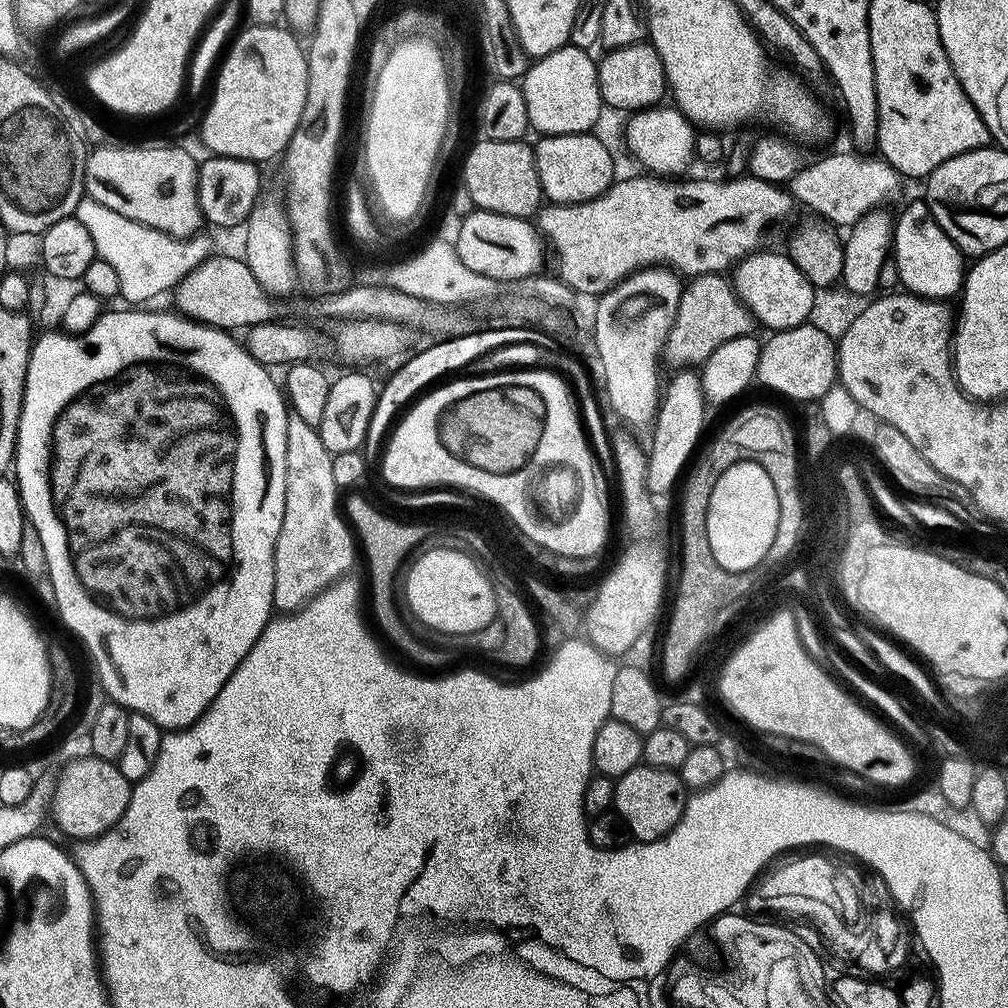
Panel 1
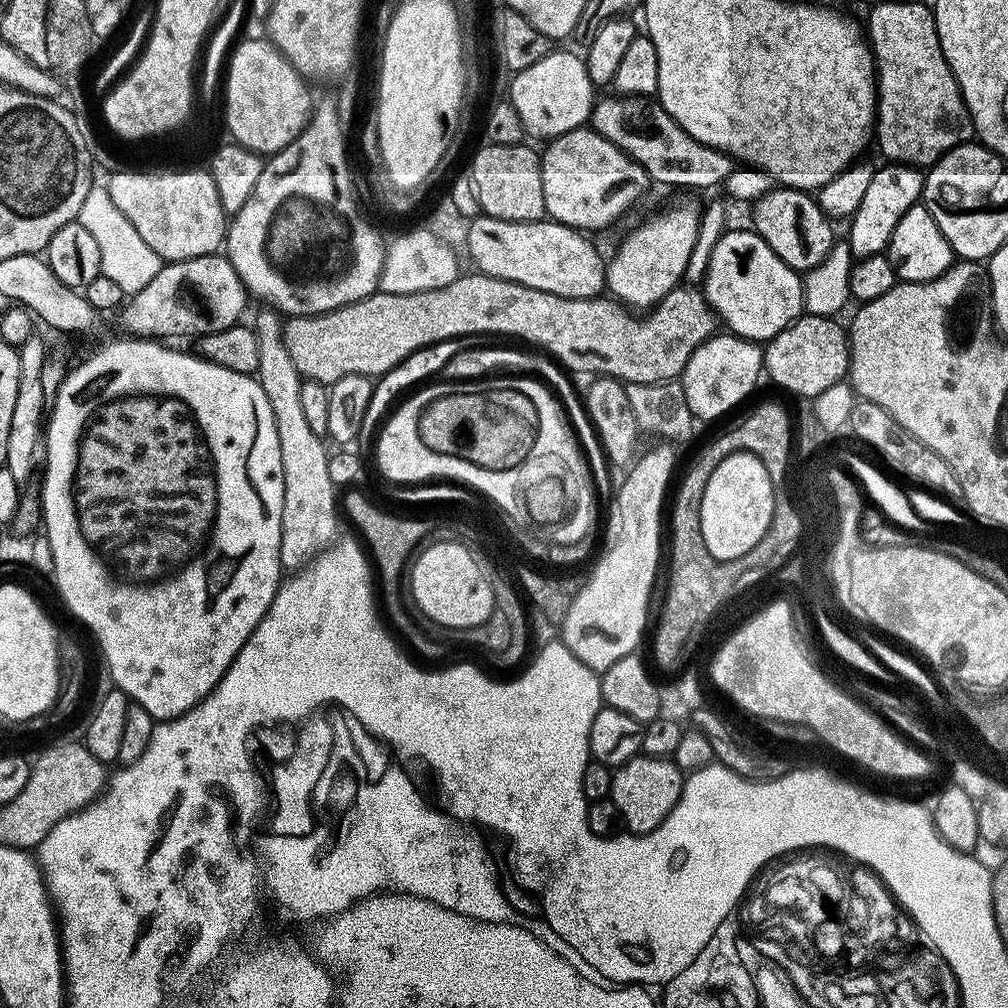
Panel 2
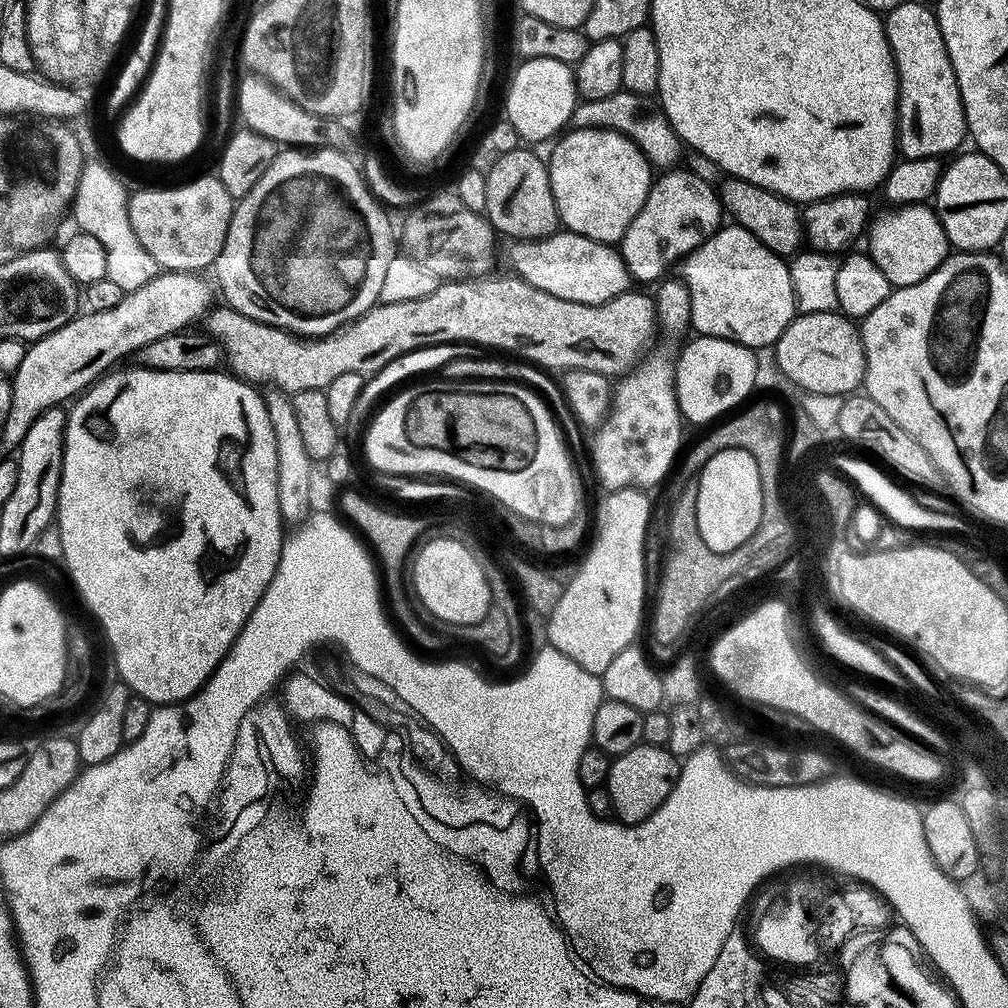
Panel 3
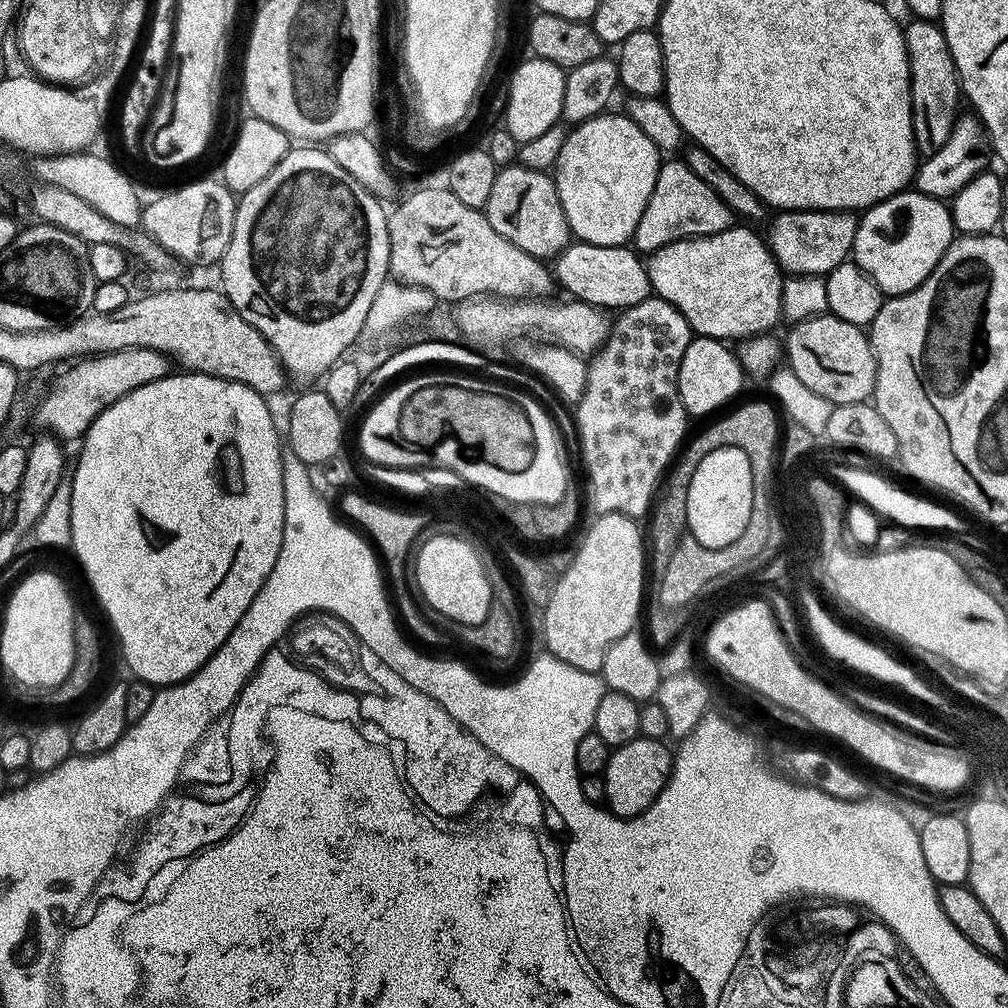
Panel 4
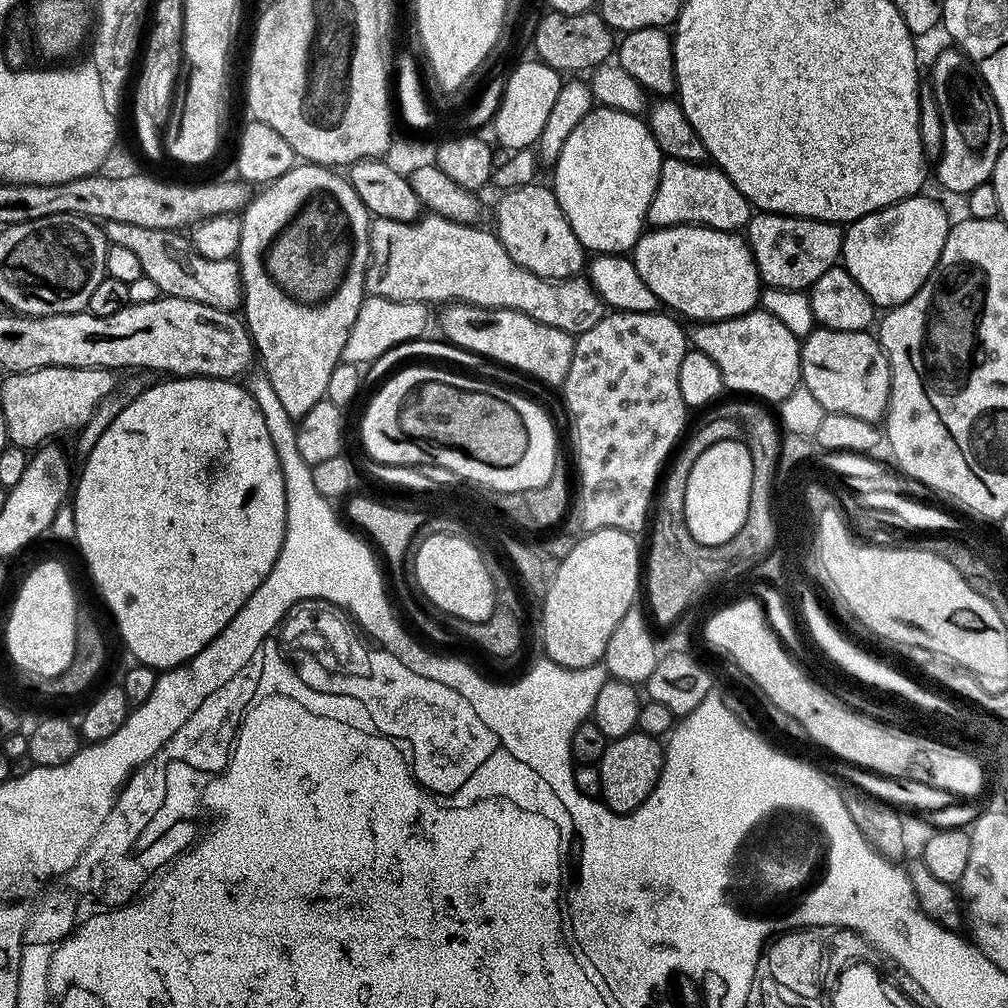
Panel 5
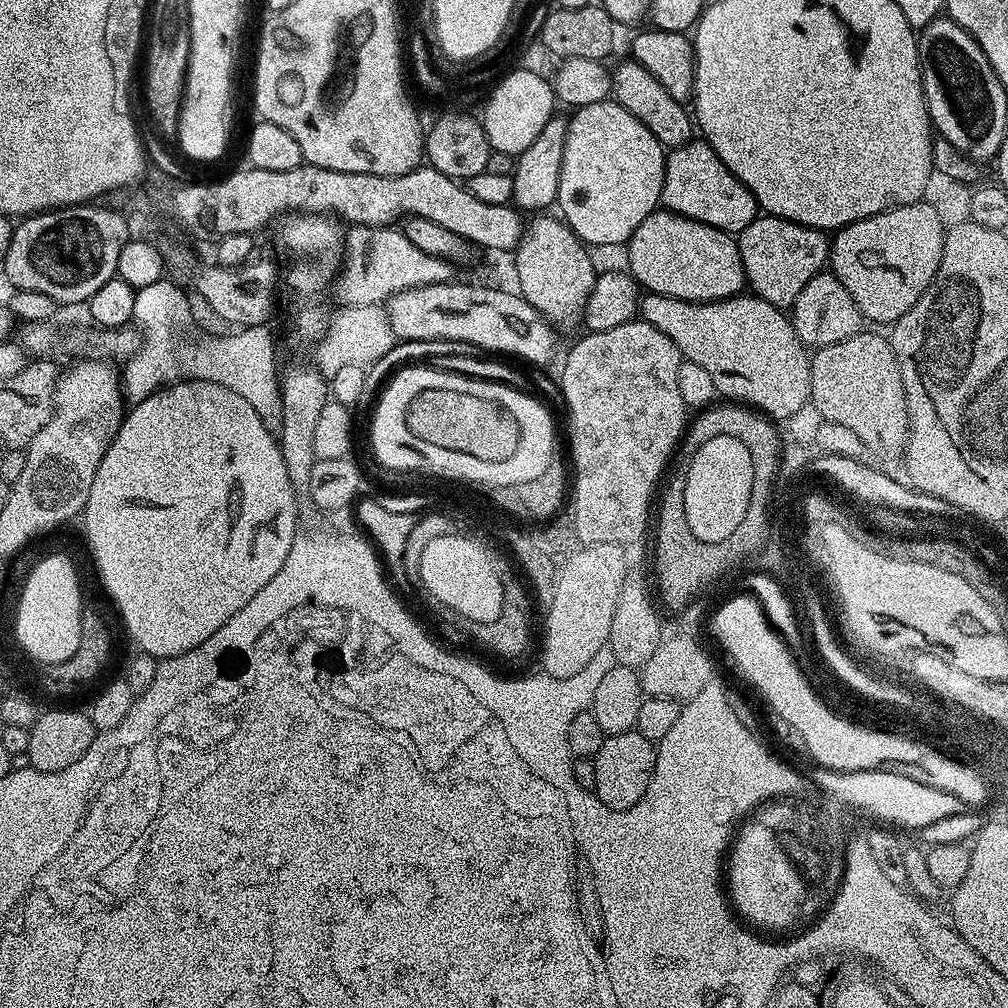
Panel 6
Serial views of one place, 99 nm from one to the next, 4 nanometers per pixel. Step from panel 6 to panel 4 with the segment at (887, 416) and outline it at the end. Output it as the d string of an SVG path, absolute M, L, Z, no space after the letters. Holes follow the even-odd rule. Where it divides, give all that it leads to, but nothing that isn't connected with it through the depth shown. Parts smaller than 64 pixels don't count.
M831 314L810 317L800 323L793 323L792 333L786 340L786 364L791 368L802 383L810 386L814 394L822 394L833 406L837 404L862 404L875 393L876 390L876 355L872 349L869 333L859 324L842 322L842 318Z

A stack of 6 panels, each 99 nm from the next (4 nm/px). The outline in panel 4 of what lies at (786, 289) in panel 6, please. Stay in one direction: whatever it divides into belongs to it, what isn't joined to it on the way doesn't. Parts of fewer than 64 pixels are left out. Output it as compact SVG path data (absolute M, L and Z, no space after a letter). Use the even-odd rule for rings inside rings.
M781 211L766 234L766 243L781 271L795 276L825 276L852 253L859 217L846 211Z

